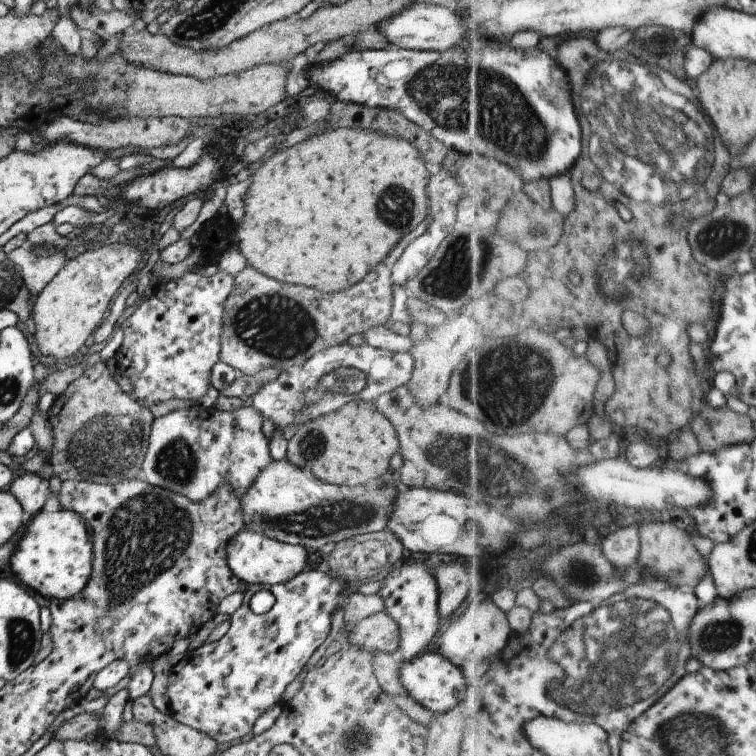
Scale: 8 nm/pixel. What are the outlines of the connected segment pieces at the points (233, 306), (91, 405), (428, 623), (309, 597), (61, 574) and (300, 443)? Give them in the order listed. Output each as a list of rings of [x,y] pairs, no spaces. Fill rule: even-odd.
[[[378,264],[370,274],[354,286],[322,294],[314,288],[280,284],[276,279],[266,278],[253,266],[247,265],[235,277],[233,291],[224,303],[222,320],[221,350],[219,360],[244,374],[256,374],[265,368],[278,368],[280,372],[292,366],[304,364],[314,354],[334,345],[347,343],[356,334],[366,334],[374,326],[386,325],[391,320],[392,310],[392,272],[386,264]]]
[[[95,359],[91,367],[86,367],[80,378],[56,396],[47,412],[54,437],[49,461],[53,474],[59,476],[60,480],[90,480],[98,484],[116,484],[120,480],[137,478],[141,474],[155,417],[148,407],[140,405],[138,401],[130,398],[130,395],[122,392],[104,361]]]
[[[401,561],[393,567],[392,572],[381,582],[383,586],[378,591],[378,594],[384,601],[384,612],[398,623],[399,648],[400,652],[402,652],[402,661],[410,662],[410,660],[414,660],[414,658],[418,658],[420,654],[426,652],[426,646],[434,640],[444,626],[444,621],[440,618],[438,612],[438,584],[436,584],[436,580],[432,576],[431,564],[429,562]]]
[[[308,568],[282,584],[245,587],[243,604],[231,615],[228,632],[218,641],[205,642],[194,651],[188,650],[185,657],[172,666],[166,689],[172,708],[171,715],[180,724],[211,736],[217,744],[229,746],[242,740],[245,734],[253,731],[254,723],[266,710],[270,710],[276,702],[282,703],[282,694],[288,684],[303,671],[312,654],[322,646],[326,636],[330,634],[332,614],[338,604],[339,592],[344,587],[340,578],[333,577],[330,572]],[[262,587],[272,592],[276,604],[264,614],[254,614],[247,608],[248,600],[254,592],[262,590]]]
[[[60,509],[54,512],[41,510],[30,518],[8,563],[24,586],[50,600],[66,600],[72,599],[85,588],[90,580],[93,560],[90,524],[79,513]]]
[[[350,400],[336,412],[328,409],[328,414],[322,414],[300,425],[293,437],[287,440],[287,460],[298,468],[308,468],[314,476],[333,485],[349,487],[368,484],[380,477],[392,474],[390,458],[399,452],[399,435],[393,424],[378,410],[374,401]]]

